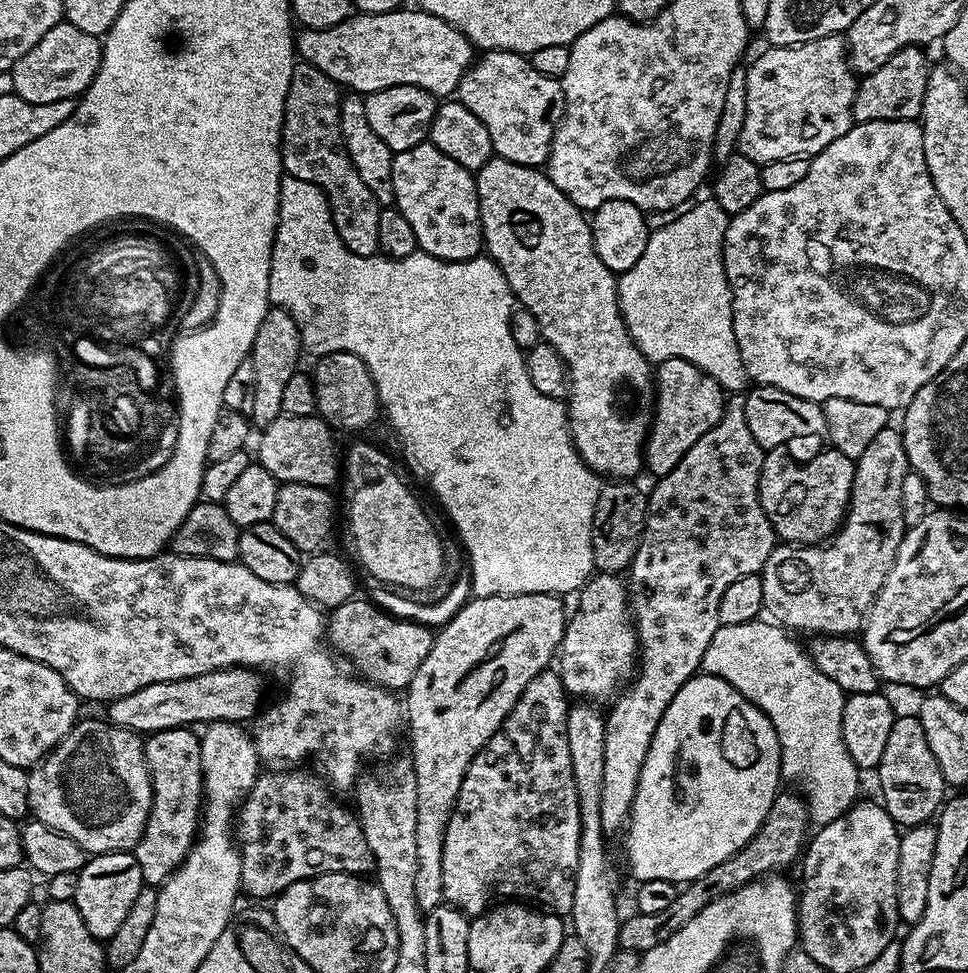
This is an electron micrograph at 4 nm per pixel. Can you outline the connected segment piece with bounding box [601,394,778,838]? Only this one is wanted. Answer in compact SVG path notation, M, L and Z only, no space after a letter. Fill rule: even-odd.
M729 395L724 405L724 413L722 414L720 421L718 421L718 423L710 430L706 430L706 434L702 434L702 438L698 438L698 442L694 442L694 446L690 446L690 450L686 450L682 462L678 462L678 466L674 466L674 470L670 470L670 474L659 477L659 479L655 481L656 489L654 489L653 492L650 492L650 495L648 496L648 517L644 523L644 533L640 539L638 550L632 559L630 571L626 576L628 606L632 614L632 623L636 625L638 671L631 683L627 685L626 691L623 694L617 695L615 699L611 701L610 707L612 707L612 709L607 709L604 717L606 746L604 747L601 817L602 830L604 831L605 837L608 838L613 838L612 836L616 835L616 837L619 837L621 833L627 829L628 815L632 812L634 794L638 790L640 771L646 762L646 754L650 750L650 742L658 730L658 722L662 722L662 714L666 714L666 706L670 706L674 694L678 694L678 690L682 690L682 686L685 682L687 682L691 676L695 676L701 671L704 663L704 655L706 654L706 646L710 646L710 642L714 642L714 634L721 625L720 619L718 618L718 602L722 602L722 594L731 586L731 584L738 582L738 578L742 578L743 576L755 576L763 572L766 558L770 558L773 548L775 548L778 543L776 531L770 526L770 522L762 510L762 502L760 501L760 471L762 470L765 449L760 448L758 442L754 442L754 434L750 434L750 426L746 426L745 406L746 395Z

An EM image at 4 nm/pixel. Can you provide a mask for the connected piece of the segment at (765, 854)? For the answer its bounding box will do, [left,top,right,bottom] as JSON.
[620,790,810,954]

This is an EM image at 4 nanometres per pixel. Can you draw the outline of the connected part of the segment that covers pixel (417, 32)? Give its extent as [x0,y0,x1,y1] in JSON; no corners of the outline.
[294,10,474,98]

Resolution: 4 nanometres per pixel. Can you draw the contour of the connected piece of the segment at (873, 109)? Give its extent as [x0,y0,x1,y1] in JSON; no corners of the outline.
[852,46,930,123]

